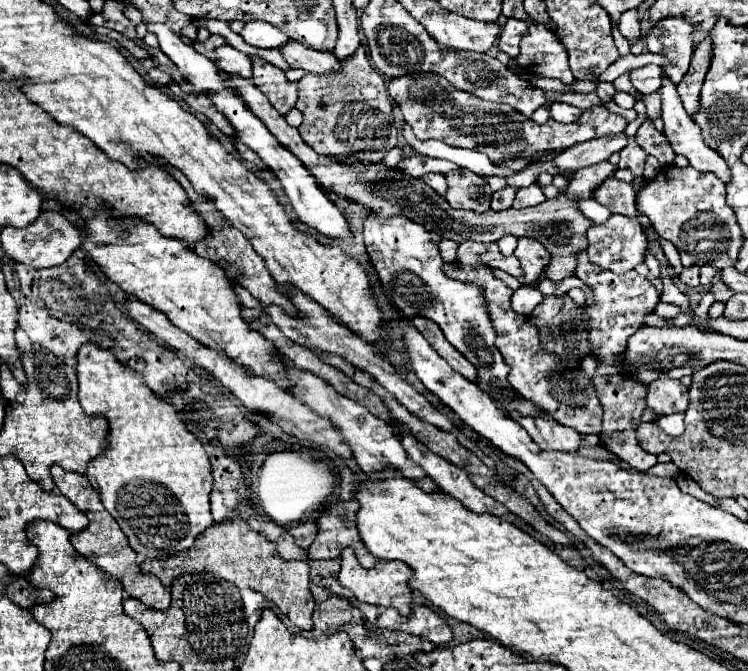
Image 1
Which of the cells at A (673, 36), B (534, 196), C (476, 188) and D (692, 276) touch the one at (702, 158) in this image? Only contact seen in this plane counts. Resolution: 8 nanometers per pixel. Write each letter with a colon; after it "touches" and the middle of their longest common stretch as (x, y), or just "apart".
A: touches (670, 79)
B: apart
C: apart
D: apart

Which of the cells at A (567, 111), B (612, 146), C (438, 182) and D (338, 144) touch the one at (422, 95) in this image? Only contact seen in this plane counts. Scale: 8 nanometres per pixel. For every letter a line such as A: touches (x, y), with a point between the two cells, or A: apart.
A: touches (568, 122)
B: touches (588, 139)
C: apart
D: touches (390, 97)

